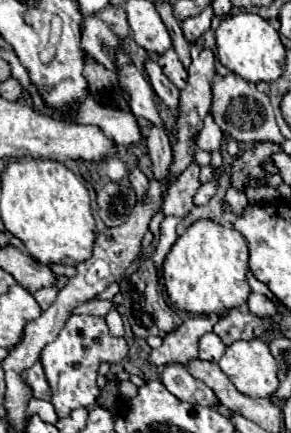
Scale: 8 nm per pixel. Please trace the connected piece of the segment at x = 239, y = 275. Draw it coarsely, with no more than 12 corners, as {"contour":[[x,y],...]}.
{"contour":[[198,220],[162,276],[190,314],[246,304],[244,236]]}

